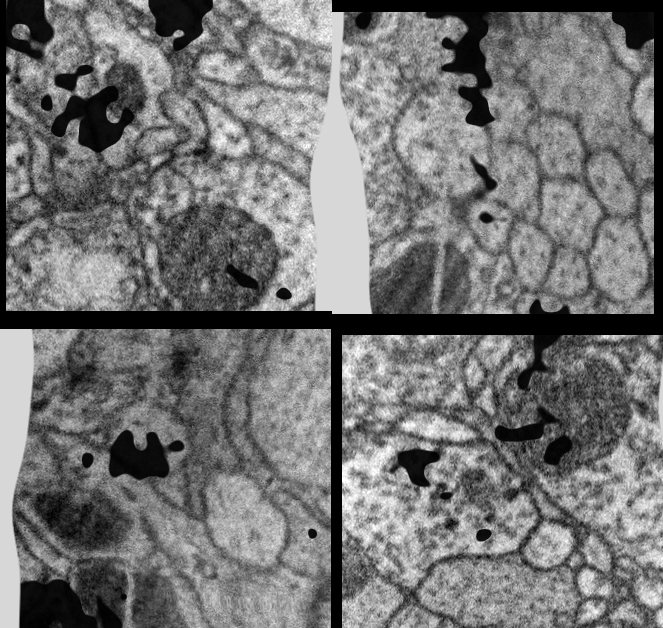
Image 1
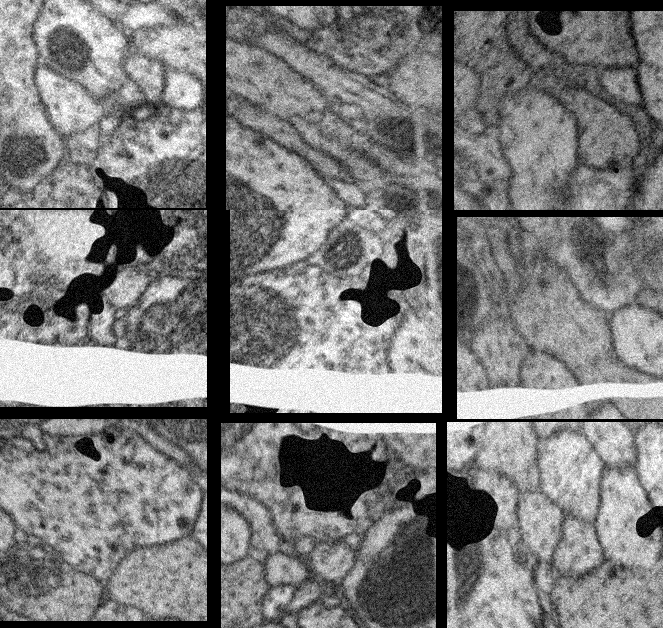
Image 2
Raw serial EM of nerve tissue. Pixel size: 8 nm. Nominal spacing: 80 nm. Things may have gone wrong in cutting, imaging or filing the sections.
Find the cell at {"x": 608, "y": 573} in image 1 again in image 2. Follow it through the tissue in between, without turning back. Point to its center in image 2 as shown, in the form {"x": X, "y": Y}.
{"x": 262, "y": 534}

